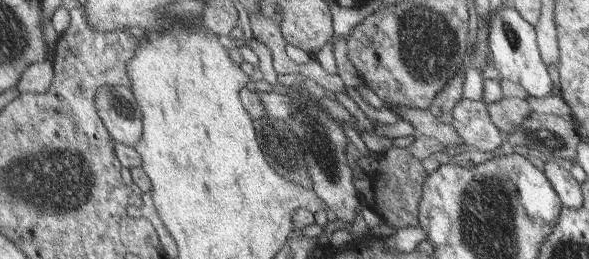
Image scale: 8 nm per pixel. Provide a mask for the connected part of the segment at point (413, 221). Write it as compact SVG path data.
M346 140L343 146L345 160L353 180L353 186L362 206L372 208L380 223L390 224L396 230L417 226L417 206L421 197L421 186L428 174L425 173L421 161L413 157L408 150L391 146L381 155L356 152L352 142Z

